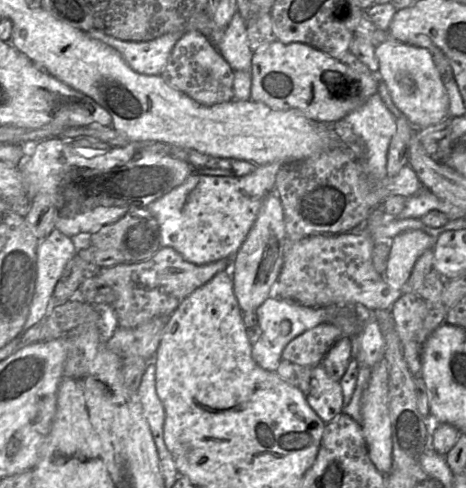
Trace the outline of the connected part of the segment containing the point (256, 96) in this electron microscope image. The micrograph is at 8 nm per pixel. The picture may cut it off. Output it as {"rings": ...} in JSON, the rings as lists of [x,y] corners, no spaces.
{"rings":[[[279,40],[274,42],[262,45],[257,50],[253,52],[252,57],[252,69],[251,69],[251,78],[252,78],[252,86],[251,86],[251,99],[258,102],[263,102],[267,106],[276,110],[288,110],[288,109],[298,109],[308,118],[320,121],[323,123],[335,123],[341,119],[344,119],[349,113],[363,106],[366,101],[374,94],[377,93],[380,79],[377,74],[365,74],[360,73],[341,62],[338,59],[335,59],[323,51],[316,49],[308,44],[300,43],[300,42],[292,42],[292,43],[283,43]]]}

